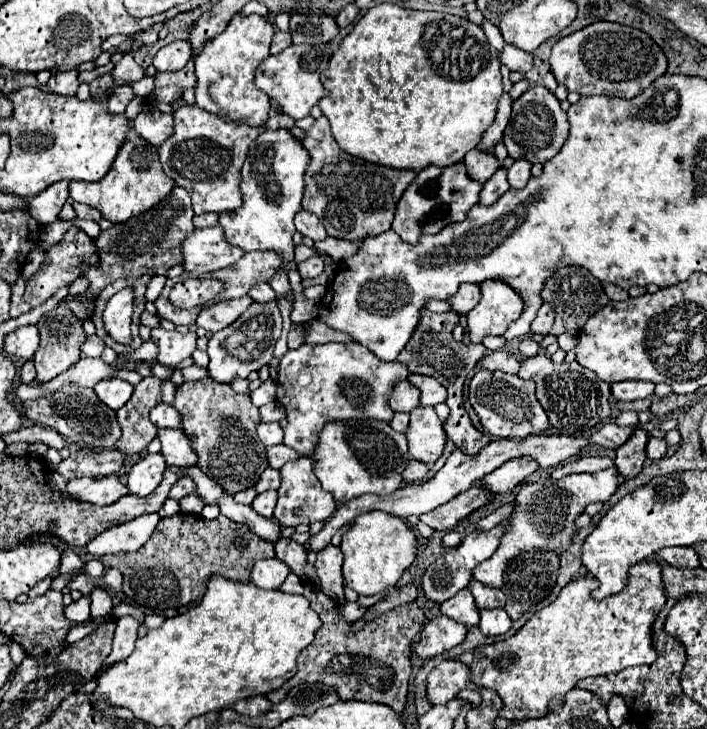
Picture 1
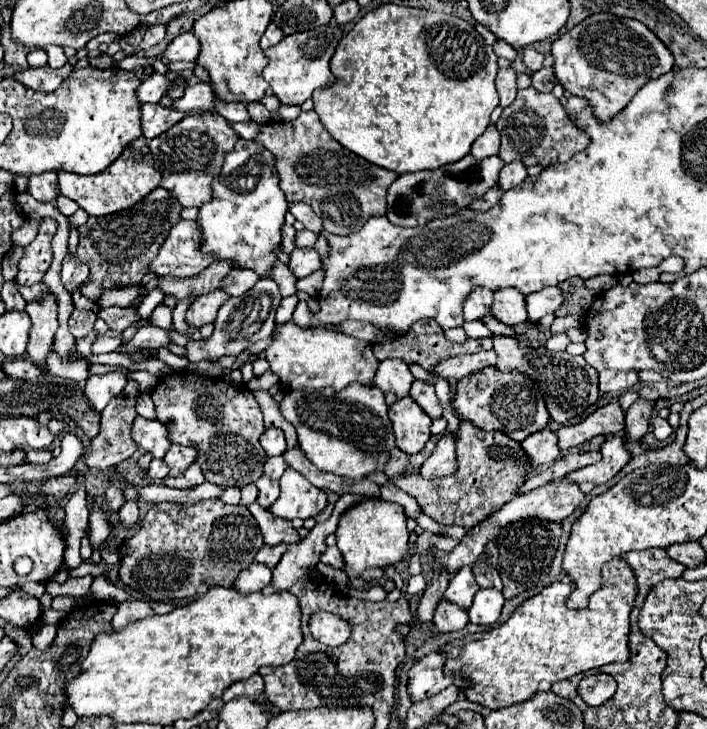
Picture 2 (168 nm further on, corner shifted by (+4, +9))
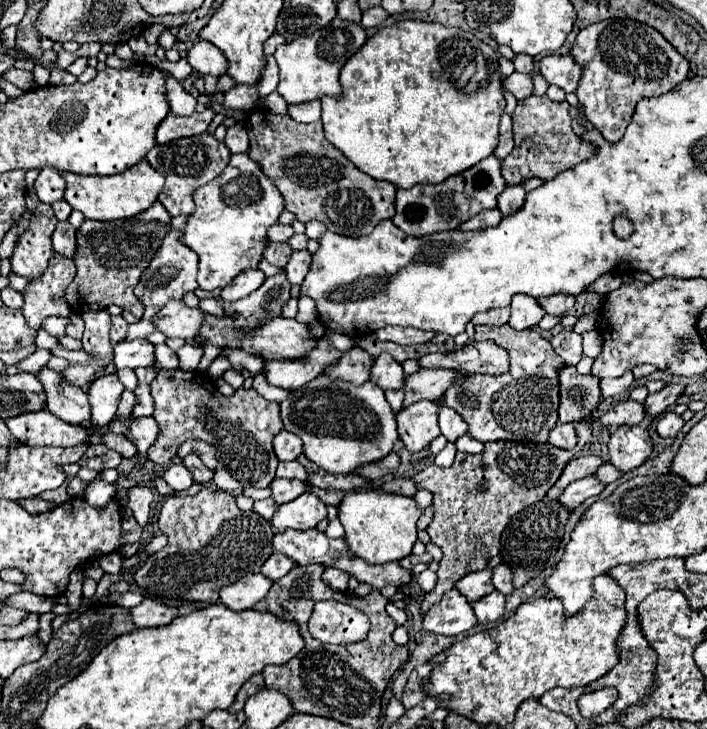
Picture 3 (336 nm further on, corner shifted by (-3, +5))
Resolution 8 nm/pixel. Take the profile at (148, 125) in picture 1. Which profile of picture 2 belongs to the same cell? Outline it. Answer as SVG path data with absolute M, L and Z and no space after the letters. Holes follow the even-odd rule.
M144 104L142 106L142 130L144 130L144 138L152 140L156 136L160 136L162 132L170 130L176 122L180 122L184 116L196 116L196 110L190 112L178 112L172 108L164 108L160 104Z

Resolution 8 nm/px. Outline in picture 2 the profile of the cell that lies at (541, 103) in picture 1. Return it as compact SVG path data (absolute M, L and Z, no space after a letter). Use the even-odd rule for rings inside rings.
M532 86L520 90L516 100L502 110L496 128L502 136L502 146L498 156L504 160L504 164L510 164L512 160L520 160L524 166L540 164L546 168L546 166L568 162L570 156L582 152L590 144L588 134L584 134L580 128L576 128L570 122L558 98L554 94L542 94Z

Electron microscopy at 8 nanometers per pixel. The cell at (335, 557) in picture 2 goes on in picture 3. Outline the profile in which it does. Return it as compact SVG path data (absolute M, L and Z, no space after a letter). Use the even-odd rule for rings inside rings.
M325 568L325 572L323 572L323 582L327 586L337 588L337 590L345 590L347 588L347 580L349 580L349 574L341 572L339 568Z

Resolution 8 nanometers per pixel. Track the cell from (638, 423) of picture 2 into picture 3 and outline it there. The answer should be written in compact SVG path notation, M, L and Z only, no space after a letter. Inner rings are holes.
M669 384L661 392L649 394L647 400L643 402L647 418L649 420L657 418L661 412L665 412L669 406L673 406L681 394L683 394L683 386L679 386L679 384Z

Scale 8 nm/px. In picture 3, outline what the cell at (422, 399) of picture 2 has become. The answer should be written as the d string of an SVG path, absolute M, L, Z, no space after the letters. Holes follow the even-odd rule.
M441 400L437 402L437 414L439 414L441 434L449 442L455 442L459 436L463 436L467 432L467 424L463 424L463 418L457 412L453 412L449 406L445 406Z

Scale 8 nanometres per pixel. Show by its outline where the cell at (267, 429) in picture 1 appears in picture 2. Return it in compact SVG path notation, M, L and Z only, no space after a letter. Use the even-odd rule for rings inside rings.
M266 428L262 438L260 438L262 448L266 450L268 456L278 456L286 452L286 440L284 440L284 432L278 428Z

